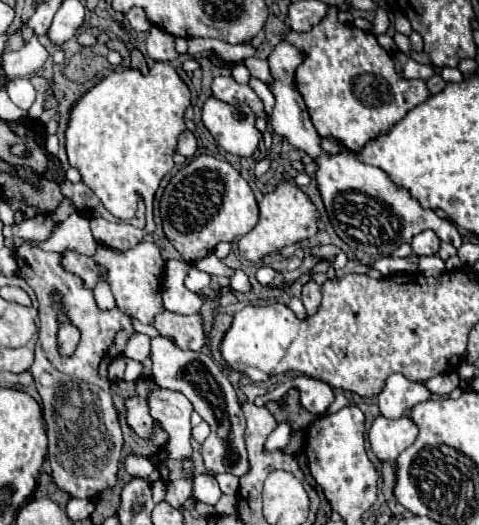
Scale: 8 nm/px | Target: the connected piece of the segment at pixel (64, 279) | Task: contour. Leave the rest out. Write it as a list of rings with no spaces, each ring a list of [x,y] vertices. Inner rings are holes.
[[[25,244],[17,250],[19,276],[33,288],[37,302],[39,302],[41,326],[39,326],[39,338],[37,338],[37,346],[35,346],[35,362],[31,366],[31,374],[33,374],[35,388],[37,388],[41,402],[43,402],[43,420],[45,420],[47,438],[49,438],[49,462],[53,468],[51,476],[53,476],[55,484],[61,490],[67,490],[75,498],[93,498],[93,496],[97,498],[103,490],[115,486],[119,460],[121,460],[121,448],[123,448],[123,434],[121,434],[121,426],[117,420],[117,410],[115,410],[111,394],[109,394],[107,368],[109,368],[109,362],[115,360],[115,356],[123,354],[127,338],[133,332],[133,326],[131,326],[131,318],[125,316],[117,308],[113,308],[109,312],[99,310],[95,304],[93,292],[83,288],[81,280],[75,274],[65,272],[59,264],[59,258],[61,258],[61,254],[57,254],[57,252],[43,252],[39,248],[31,248],[29,244]],[[51,290],[61,292],[67,314],[71,316],[73,324],[81,330],[79,348],[75,352],[75,356],[71,356],[71,358],[63,358],[57,350],[59,304],[51,302]]]

